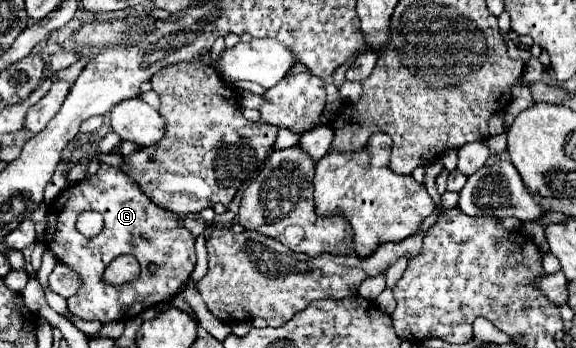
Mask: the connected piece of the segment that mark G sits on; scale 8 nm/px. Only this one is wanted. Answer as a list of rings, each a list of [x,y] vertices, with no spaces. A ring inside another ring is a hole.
[[[101,163],[95,175],[85,177],[75,185],[69,185],[55,199],[55,203],[49,205],[45,241],[47,249],[61,263],[73,269],[81,279],[81,287],[75,295],[67,299],[67,305],[71,313],[79,315],[85,321],[109,323],[119,319],[135,319],[145,309],[173,299],[179,293],[181,283],[189,279],[195,267],[195,237],[183,227],[177,217],[173,217],[171,211],[155,205],[129,175],[107,163]],[[87,209],[99,211],[105,219],[101,233],[91,239],[81,235],[75,227],[77,217]],[[123,253],[131,253],[137,257],[141,265],[141,275],[135,281],[123,283],[119,287],[105,283],[105,269],[115,257]],[[149,263],[159,265],[157,273],[149,271]]]

